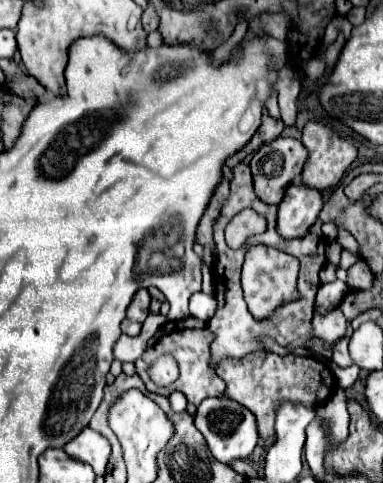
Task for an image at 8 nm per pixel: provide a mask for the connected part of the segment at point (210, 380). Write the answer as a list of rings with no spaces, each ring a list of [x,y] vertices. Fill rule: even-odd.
[[[184,318],[180,322],[167,322],[158,330],[158,334],[152,338],[152,342],[148,342],[148,350],[144,352],[144,358],[140,358],[140,362],[136,362],[136,370],[138,370],[138,376],[144,380],[148,392],[156,392],[156,394],[162,394],[162,396],[168,396],[172,390],[180,390],[188,402],[192,404],[200,404],[204,398],[208,396],[222,396],[224,394],[224,384],[222,380],[210,370],[210,346],[212,342],[212,334],[208,330],[208,324],[206,322],[200,322],[196,318]],[[164,354],[172,354],[174,360],[178,362],[178,368],[180,368],[180,376],[174,384],[170,386],[156,386],[150,376],[148,376],[148,370],[150,366],[156,362],[156,358],[164,356]]]

